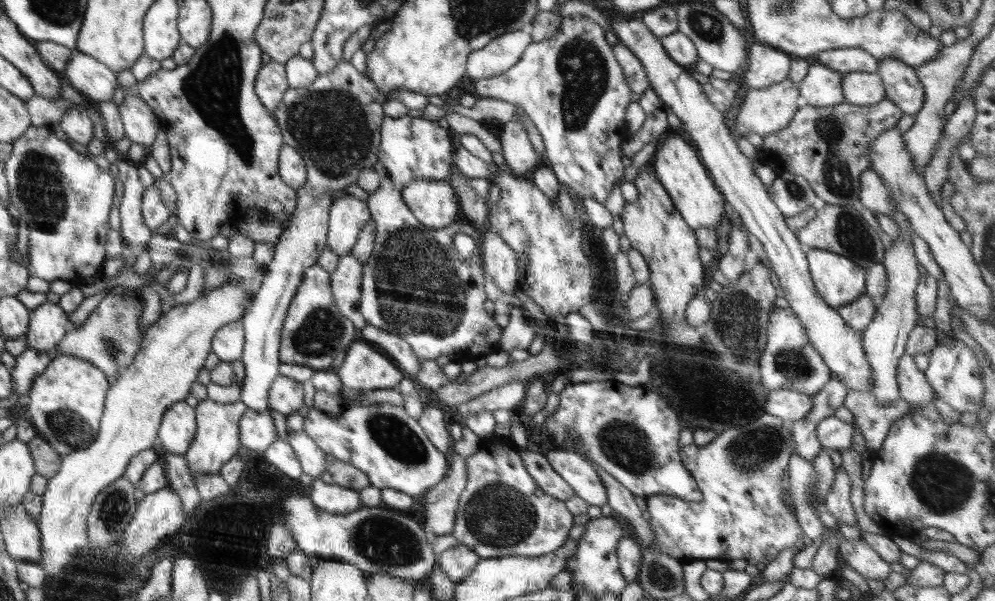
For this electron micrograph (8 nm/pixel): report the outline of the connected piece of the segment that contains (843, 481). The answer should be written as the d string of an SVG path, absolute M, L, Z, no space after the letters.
M844 467L835 470L836 476L825 498L825 506L838 519L840 525L858 525L856 515L850 503L852 480Z

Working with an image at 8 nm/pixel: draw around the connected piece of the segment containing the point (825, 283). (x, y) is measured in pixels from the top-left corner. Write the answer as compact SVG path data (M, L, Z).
M811 248L806 252L809 271L822 300L832 308L850 304L865 294L865 270L845 256Z

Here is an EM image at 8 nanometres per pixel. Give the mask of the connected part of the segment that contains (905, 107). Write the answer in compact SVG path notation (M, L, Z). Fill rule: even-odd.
M882 57L877 73L884 84L886 98L904 115L916 115L922 109L925 91L913 66L894 57Z

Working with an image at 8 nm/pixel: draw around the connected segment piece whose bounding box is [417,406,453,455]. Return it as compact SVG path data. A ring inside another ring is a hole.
M444 406L426 407L418 418L418 424L430 439L430 442L445 455L452 451L452 439L444 423Z

